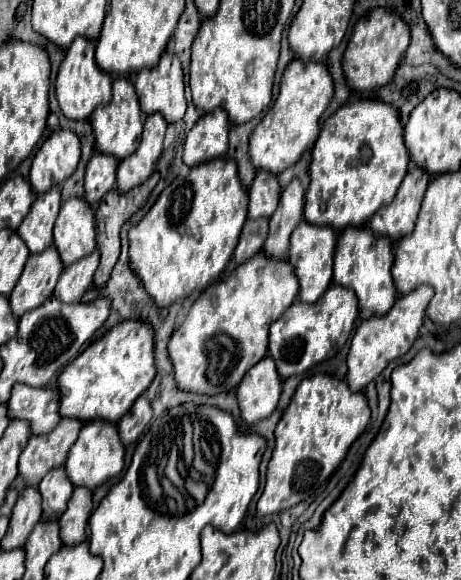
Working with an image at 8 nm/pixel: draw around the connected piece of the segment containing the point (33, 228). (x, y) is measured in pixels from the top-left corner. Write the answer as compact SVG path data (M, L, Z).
M52 187L50 191L38 195L18 227L18 235L24 239L30 253L40 253L52 245L52 227L58 219L62 205L62 187Z

